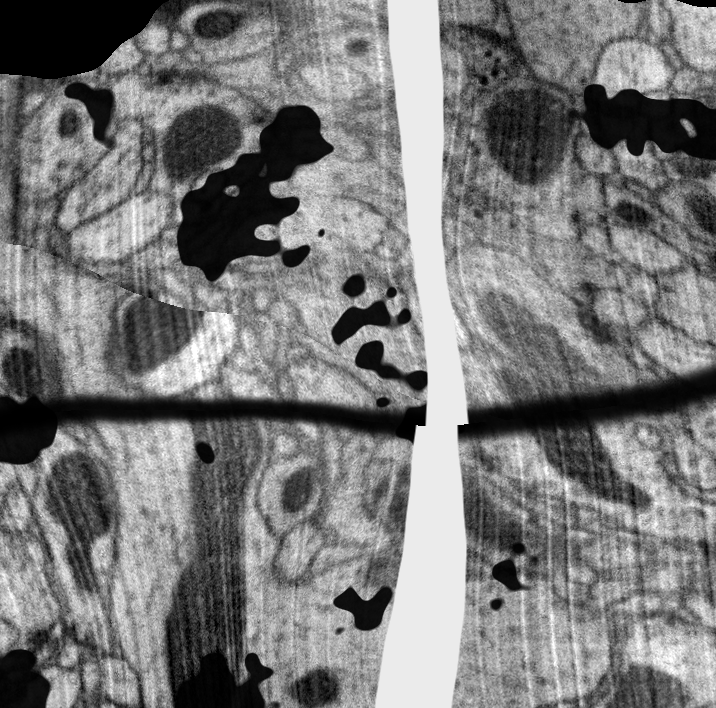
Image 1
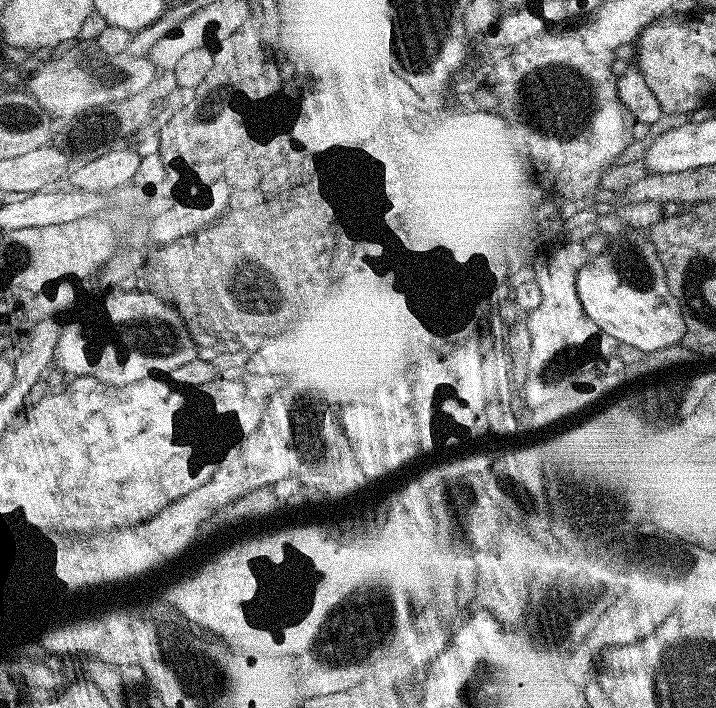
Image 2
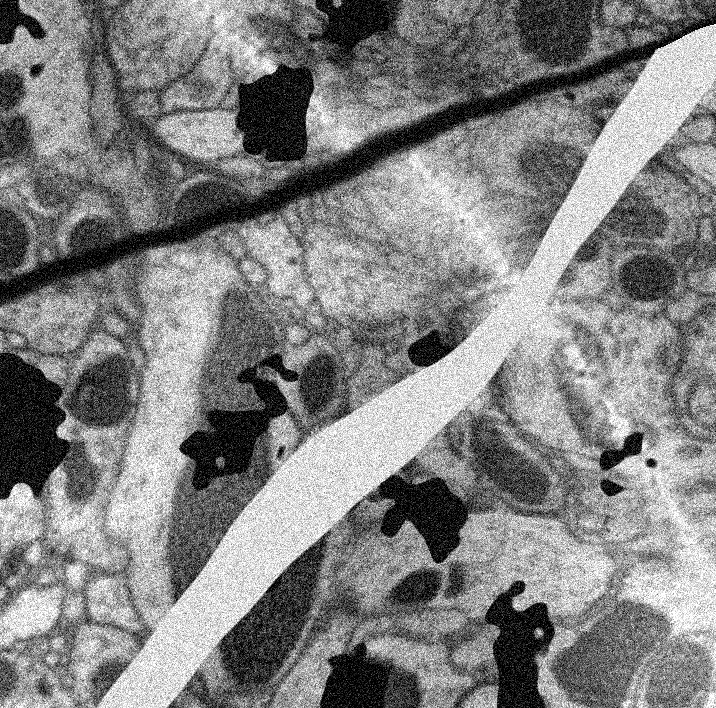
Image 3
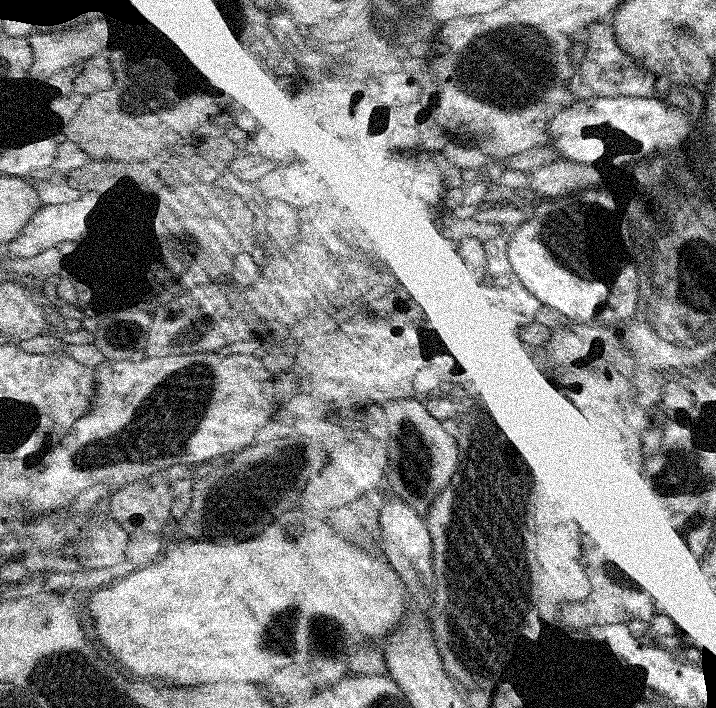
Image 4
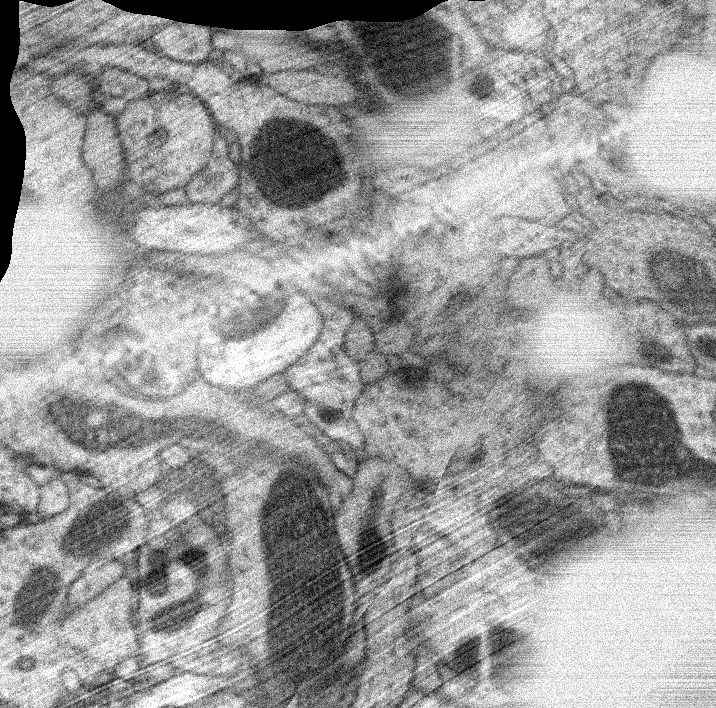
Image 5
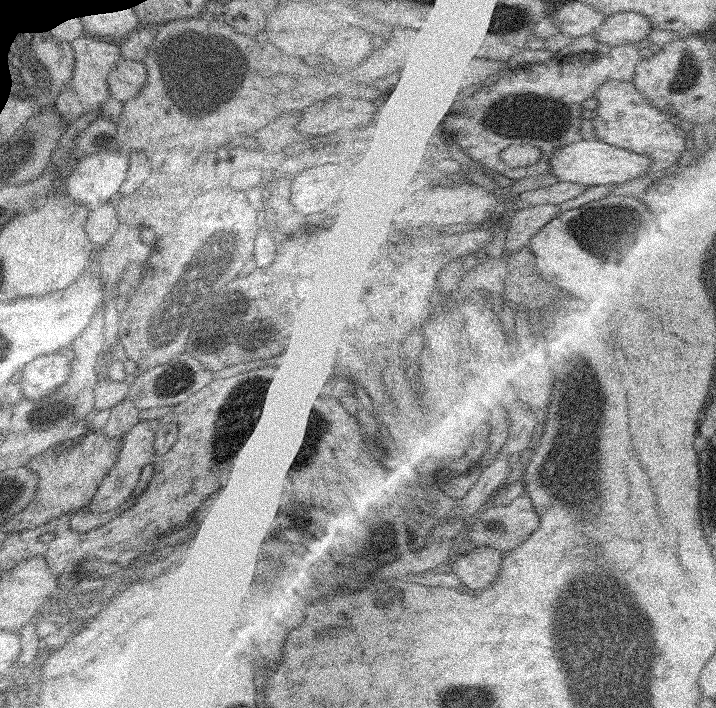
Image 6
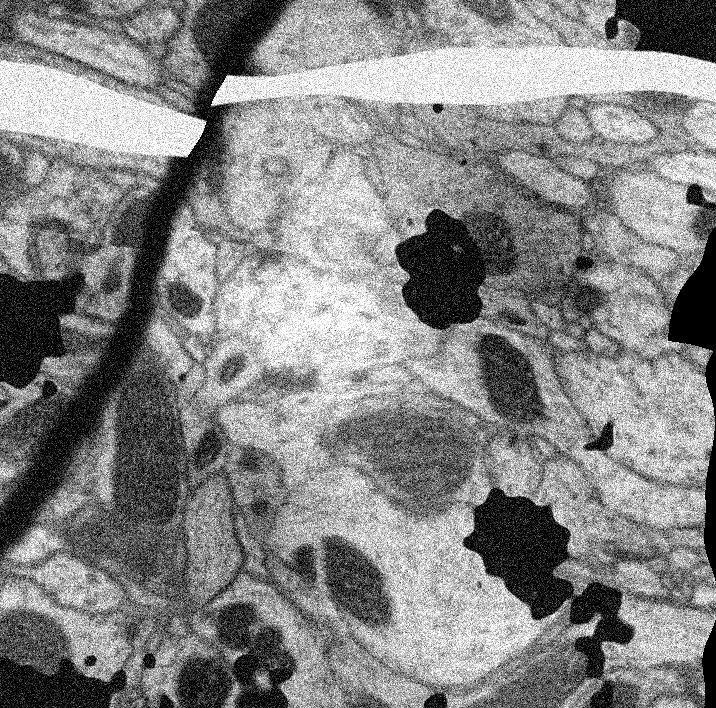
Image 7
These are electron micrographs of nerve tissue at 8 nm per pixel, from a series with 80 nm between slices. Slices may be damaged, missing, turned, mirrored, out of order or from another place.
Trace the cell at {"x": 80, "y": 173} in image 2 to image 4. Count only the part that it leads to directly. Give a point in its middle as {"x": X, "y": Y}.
{"x": 32, "y": 153}

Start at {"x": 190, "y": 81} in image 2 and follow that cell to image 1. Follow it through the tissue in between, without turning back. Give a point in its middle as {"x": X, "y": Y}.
{"x": 595, "y": 156}

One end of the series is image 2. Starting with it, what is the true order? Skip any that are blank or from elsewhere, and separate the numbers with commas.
2, 7, 5, 4, 3, 1, 6

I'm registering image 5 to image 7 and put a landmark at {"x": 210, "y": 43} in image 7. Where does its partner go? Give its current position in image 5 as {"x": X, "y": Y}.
{"x": 264, "y": 178}

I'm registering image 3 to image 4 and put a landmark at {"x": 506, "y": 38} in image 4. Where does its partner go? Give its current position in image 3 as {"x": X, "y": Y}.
{"x": 262, "y": 30}

